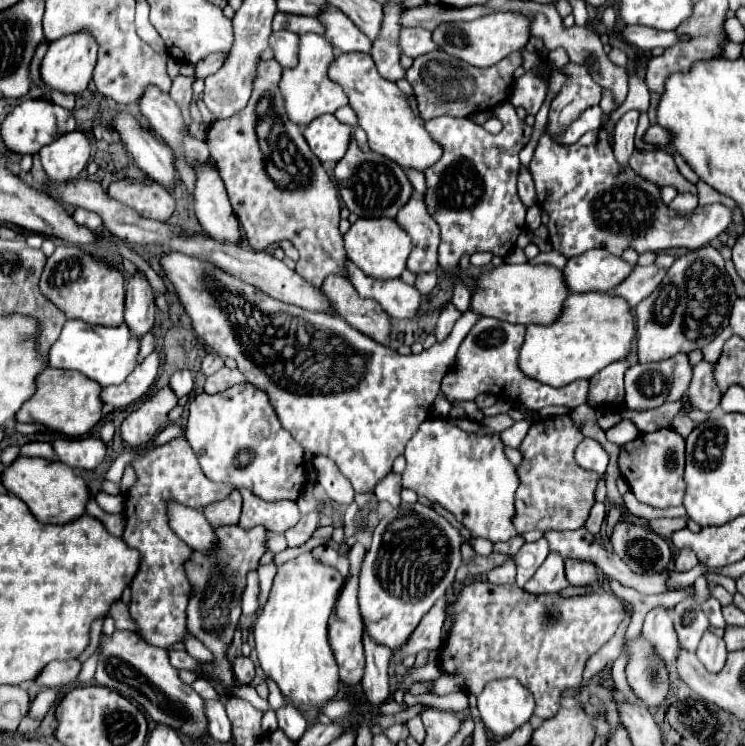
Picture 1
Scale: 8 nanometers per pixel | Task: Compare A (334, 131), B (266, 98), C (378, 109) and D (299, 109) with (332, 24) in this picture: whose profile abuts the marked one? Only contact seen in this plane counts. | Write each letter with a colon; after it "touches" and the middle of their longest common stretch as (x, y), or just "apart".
A: apart
B: apart
C: touches (354, 52)
D: touches (330, 42)

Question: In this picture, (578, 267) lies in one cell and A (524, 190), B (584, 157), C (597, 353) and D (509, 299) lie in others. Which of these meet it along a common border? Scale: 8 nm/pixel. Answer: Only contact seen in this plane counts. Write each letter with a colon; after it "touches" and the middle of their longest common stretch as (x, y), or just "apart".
A: apart
B: touches (596, 248)
C: touches (590, 292)
D: touches (564, 282)

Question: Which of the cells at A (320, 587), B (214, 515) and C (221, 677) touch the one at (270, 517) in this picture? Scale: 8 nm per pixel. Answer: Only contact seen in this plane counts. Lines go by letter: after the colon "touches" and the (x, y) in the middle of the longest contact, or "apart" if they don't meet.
A: apart
B: touches (242, 505)
C: touches (253, 527)

